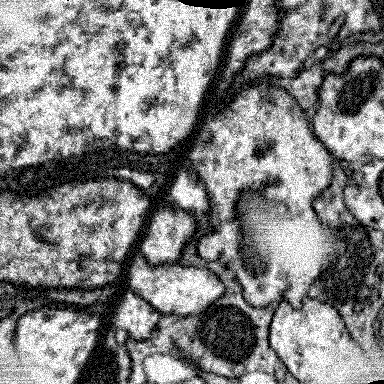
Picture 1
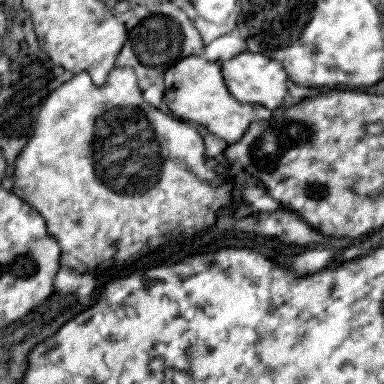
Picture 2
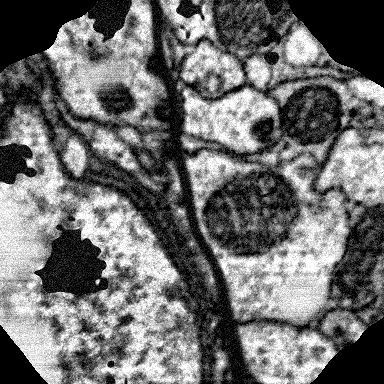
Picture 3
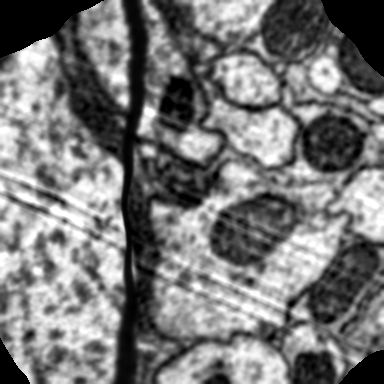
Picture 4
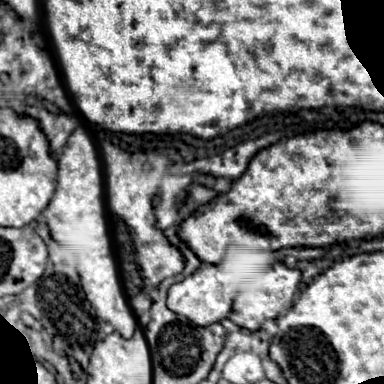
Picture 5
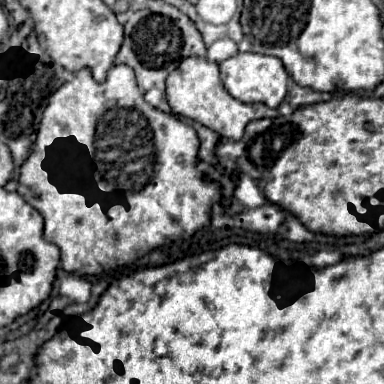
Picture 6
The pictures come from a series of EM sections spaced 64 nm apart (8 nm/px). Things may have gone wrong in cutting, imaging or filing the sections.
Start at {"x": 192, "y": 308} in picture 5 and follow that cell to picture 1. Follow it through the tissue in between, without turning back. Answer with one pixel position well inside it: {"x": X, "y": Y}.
{"x": 173, "y": 288}

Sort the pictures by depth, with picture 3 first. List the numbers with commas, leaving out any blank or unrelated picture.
3, 2, 6, 4, 5, 1

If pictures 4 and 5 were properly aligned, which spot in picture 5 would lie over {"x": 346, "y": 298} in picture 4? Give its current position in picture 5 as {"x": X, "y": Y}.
{"x": 50, "y": 311}

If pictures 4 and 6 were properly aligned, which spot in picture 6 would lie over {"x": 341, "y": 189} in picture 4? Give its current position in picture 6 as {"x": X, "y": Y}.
{"x": 114, "y": 58}

